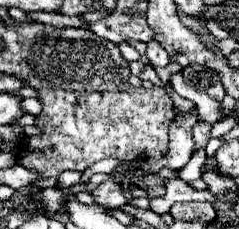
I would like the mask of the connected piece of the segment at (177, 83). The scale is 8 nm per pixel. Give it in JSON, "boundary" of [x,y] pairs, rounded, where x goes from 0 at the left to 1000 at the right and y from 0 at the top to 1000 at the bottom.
{"boundary":[[[732,319],[715,336],[715,380],[766,424],[766,432],[791,432],[799,450],[824,459],[824,485],[833,485],[833,520],[841,528],[866,528],[883,546],[900,546],[900,528],[925,528],[925,502],[916,502],[916,476],[925,476],[925,450],[883,432],[866,406],[833,406],[816,389],[791,389],[791,371],[766,362],[766,336],[757,319]]]}

